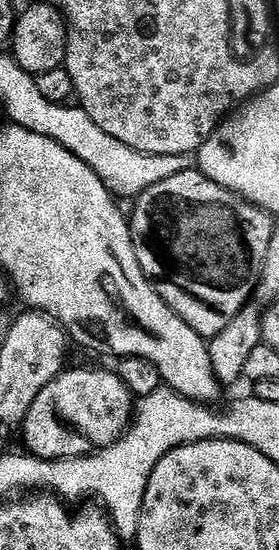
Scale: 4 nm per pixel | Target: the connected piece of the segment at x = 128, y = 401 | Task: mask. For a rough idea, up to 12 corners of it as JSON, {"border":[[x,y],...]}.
{"border":[[115,371],[59,373],[23,448],[43,461],[105,449],[134,416]]}

